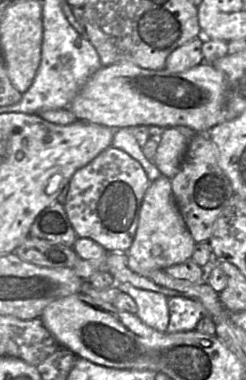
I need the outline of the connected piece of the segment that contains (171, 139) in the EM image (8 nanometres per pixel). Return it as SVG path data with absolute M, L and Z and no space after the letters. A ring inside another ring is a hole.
M165 128L152 162L162 175L173 178L179 170L189 140L175 128Z

